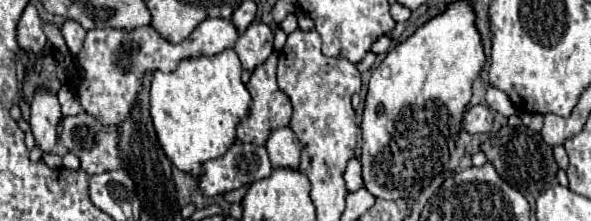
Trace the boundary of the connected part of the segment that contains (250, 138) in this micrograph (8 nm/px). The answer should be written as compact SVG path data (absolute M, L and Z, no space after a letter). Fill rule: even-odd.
M273 52L263 64L259 64L253 74L251 80L247 84L247 90L251 92L253 98L253 112L249 114L249 120L243 120L237 128L237 138L241 142L249 142L249 144L259 144L263 146L269 138L269 134L277 128L285 128L289 126L291 120L291 100L287 94L283 94L277 86L277 78L275 78L275 68L277 68L277 52ZM275 86L275 88L273 88Z

